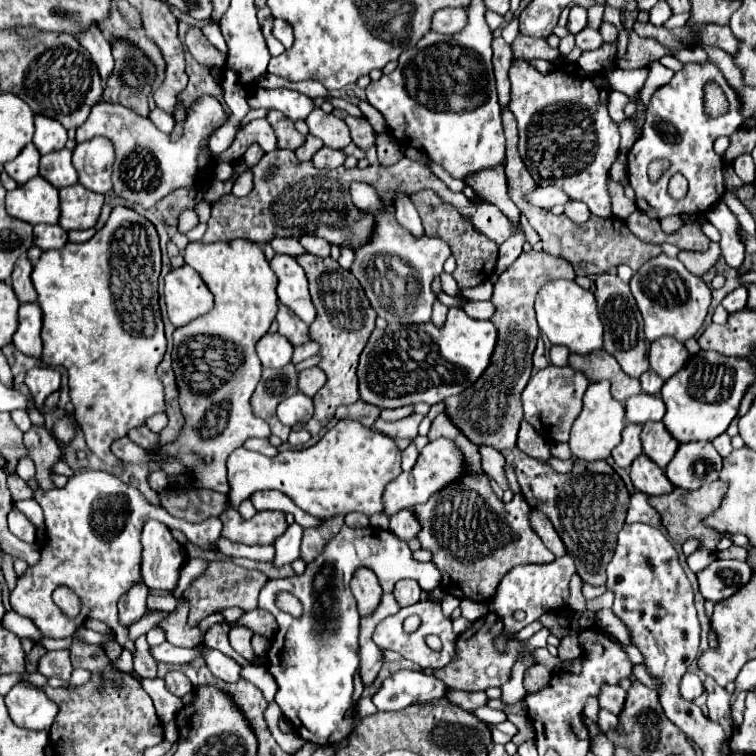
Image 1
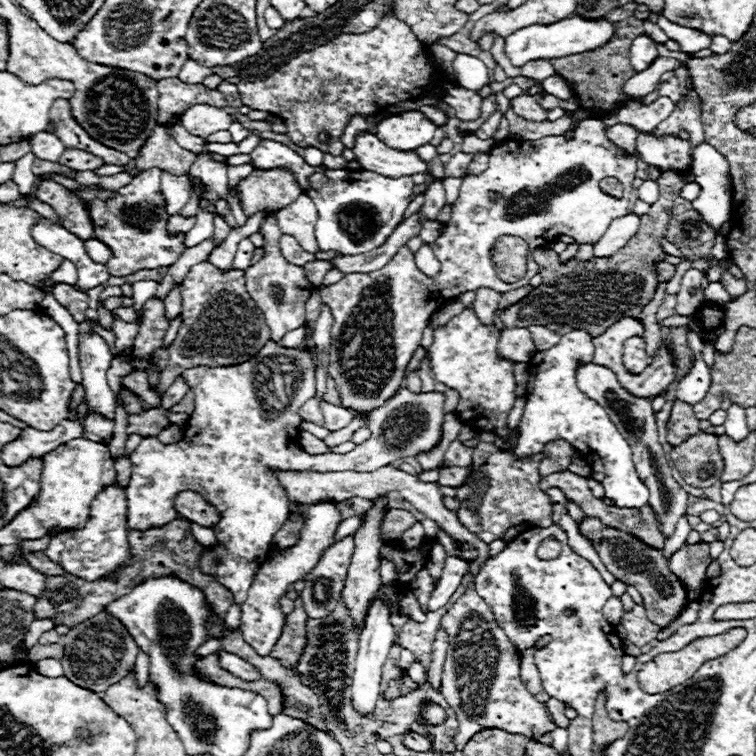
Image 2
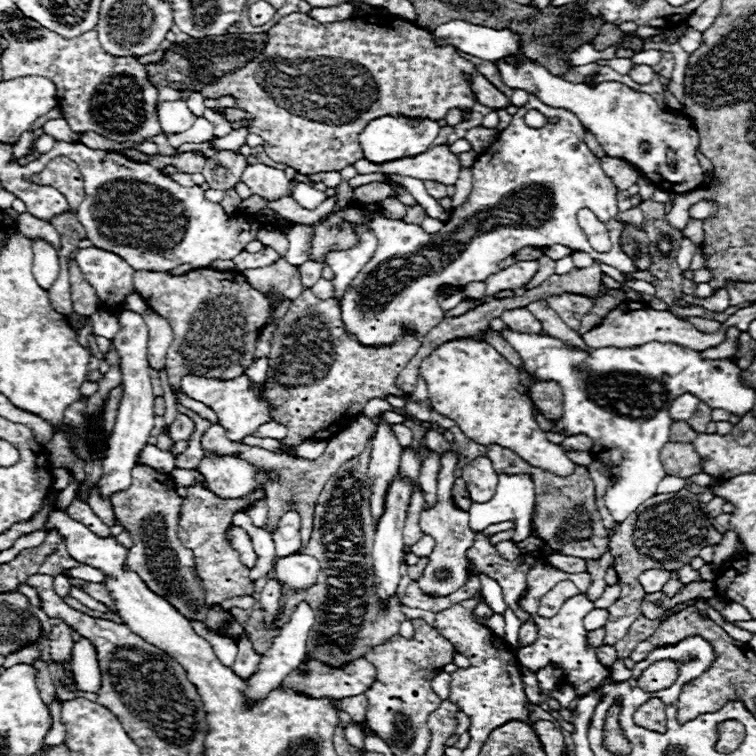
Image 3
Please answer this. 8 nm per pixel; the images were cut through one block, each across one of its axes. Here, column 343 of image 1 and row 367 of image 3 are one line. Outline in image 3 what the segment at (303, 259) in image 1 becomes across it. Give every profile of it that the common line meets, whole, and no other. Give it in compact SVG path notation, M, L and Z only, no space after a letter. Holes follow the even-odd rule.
M306 288L296 300L292 300L292 306L288 308L288 314L276 324L274 336L270 340L270 354L268 354L268 378L264 382L264 400L272 406L272 420L280 422L288 428L288 436L280 440L284 446L300 446L304 440L328 440L336 432L344 430L344 426L356 418L364 404L372 398L386 398L386 396L398 396L404 398L404 390L396 386L396 378L402 372L402 368L416 356L420 342L416 338L404 336L392 342L392 346L360 346L352 334L344 330L342 318L340 318L340 306L334 298L330 300L318 300L310 288Z

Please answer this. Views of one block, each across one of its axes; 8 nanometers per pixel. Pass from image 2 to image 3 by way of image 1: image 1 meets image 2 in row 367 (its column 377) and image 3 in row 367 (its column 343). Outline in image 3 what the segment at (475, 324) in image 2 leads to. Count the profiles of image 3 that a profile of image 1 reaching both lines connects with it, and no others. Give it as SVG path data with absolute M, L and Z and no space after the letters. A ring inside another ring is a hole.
M466 338L446 342L444 346L436 348L428 358L424 358L424 362L420 364L420 374L428 384L432 408L438 414L454 420L470 440L484 446L498 444L502 448L508 448L516 452L520 458L524 458L524 462L528 462L530 466L546 468L558 476L572 474L574 462L564 454L560 444L554 444L546 438L546 432L538 426L534 418L534 402L526 394L520 394L516 390L520 384L520 372L502 354L498 354L488 342L474 342Z

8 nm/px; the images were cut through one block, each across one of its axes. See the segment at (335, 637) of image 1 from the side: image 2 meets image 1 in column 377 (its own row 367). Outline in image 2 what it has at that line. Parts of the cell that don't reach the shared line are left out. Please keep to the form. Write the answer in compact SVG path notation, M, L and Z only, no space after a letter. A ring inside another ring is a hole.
M572 330L562 336L562 342L550 350L538 350L528 362L528 386L526 386L526 410L520 420L520 440L514 448L516 458L532 458L540 454L548 442L570 442L594 470L594 478L604 486L604 494L616 500L620 508L638 508L648 502L650 490L640 480L634 462L632 448L612 424L606 410L576 386L576 358L592 360L594 344L586 330Z

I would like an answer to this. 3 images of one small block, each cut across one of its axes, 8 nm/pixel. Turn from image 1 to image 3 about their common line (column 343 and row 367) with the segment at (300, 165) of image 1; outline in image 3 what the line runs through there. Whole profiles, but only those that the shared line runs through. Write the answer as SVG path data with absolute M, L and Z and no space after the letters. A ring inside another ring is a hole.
M202 268L182 276L170 276L166 272L142 270L134 274L134 288L146 300L146 304L172 326L174 340L166 354L166 372L168 384L174 390L180 388L184 374L204 374L204 378L236 378L252 364L256 340L266 324L268 302L246 282L240 272L214 272L210 268Z

